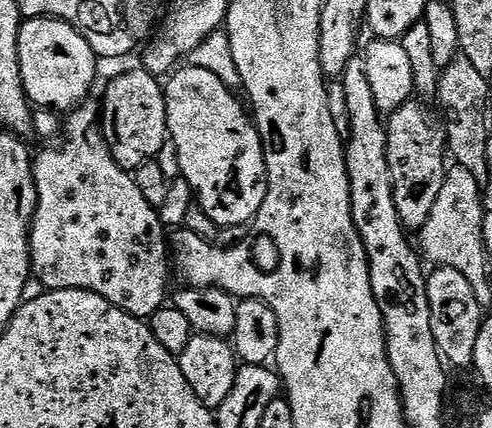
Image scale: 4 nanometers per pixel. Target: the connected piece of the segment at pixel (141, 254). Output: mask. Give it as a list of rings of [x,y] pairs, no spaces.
[[[79,105],[65,115],[66,134],[78,146],[73,146],[72,143],[66,142],[63,144],[62,151],[59,154],[54,150],[46,150],[42,155],[37,155],[34,158],[34,179],[36,180],[36,188],[38,189],[38,207],[34,213],[34,223],[30,225],[30,269],[33,277],[38,278],[40,284],[45,286],[47,291],[91,290],[93,294],[104,296],[104,300],[108,300],[116,308],[120,308],[137,318],[148,320],[158,309],[167,305],[168,302],[168,294],[166,298],[166,285],[170,282],[170,274],[172,278],[172,262],[168,257],[168,230],[158,218],[158,211],[155,206],[148,204],[148,200],[144,200],[144,196],[136,184],[133,173],[123,168],[114,159],[109,146],[105,144],[99,144],[99,146],[82,146],[86,142],[86,134],[92,133],[93,130],[95,133],[96,127],[100,122],[99,107],[97,105],[90,105]]]

